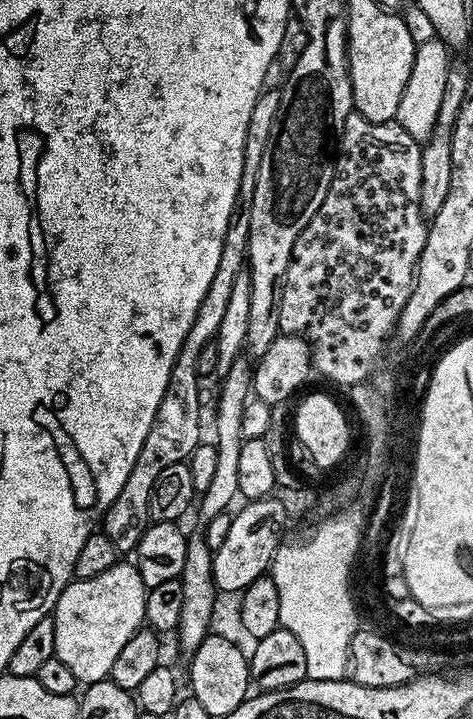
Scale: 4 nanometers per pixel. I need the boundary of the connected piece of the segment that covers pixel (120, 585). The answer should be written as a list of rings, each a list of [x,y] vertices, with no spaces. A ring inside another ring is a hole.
[[[117,562],[106,570],[106,574],[98,574],[98,578],[86,578],[85,580],[73,579],[71,584],[62,590],[54,609],[52,621],[54,622],[54,646],[56,657],[74,673],[74,678],[81,685],[87,686],[99,680],[109,679],[114,658],[122,654],[122,646],[130,642],[130,638],[145,623],[144,607],[148,597],[140,571],[135,563]]]

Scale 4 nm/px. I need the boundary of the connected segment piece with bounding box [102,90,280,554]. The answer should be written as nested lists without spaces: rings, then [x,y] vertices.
[[[265,90],[261,92],[258,102],[254,102],[254,111],[250,113],[250,126],[246,130],[246,150],[242,166],[242,182],[236,195],[236,205],[230,214],[230,226],[226,230],[226,238],[222,242],[222,258],[218,258],[218,271],[214,274],[214,282],[210,282],[210,290],[206,290],[206,298],[202,298],[202,306],[198,306],[198,314],[194,314],[194,326],[190,326],[190,334],[186,334],[186,342],[182,342],[182,350],[170,370],[170,382],[166,386],[166,394],[162,394],[162,402],[154,414],[154,422],[150,426],[150,434],[146,434],[146,442],[142,442],[142,450],[138,450],[138,458],[130,470],[130,478],[126,478],[126,486],[118,498],[104,512],[102,531],[110,542],[114,542],[117,553],[135,553],[142,534],[150,523],[150,494],[154,491],[154,482],[158,482],[158,474],[171,464],[183,464],[192,452],[202,443],[200,436],[200,415],[202,409],[198,404],[198,388],[202,384],[199,372],[199,355],[204,348],[215,341],[218,328],[222,326],[222,317],[226,315],[226,305],[230,303],[230,293],[234,290],[234,278],[245,271],[248,258],[248,239],[250,238],[250,210],[254,206],[254,186],[258,166],[262,166],[262,154],[266,154],[266,142],[270,142],[270,126],[278,114],[280,92]]]

